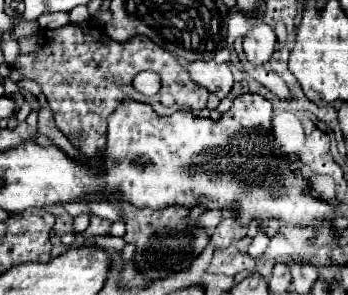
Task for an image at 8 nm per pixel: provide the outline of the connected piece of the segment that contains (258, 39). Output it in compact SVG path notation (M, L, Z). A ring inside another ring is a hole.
M257 22L255 28L245 36L243 50L251 66L263 66L265 62L271 60L275 52L275 44L277 44L277 36L273 28L265 22Z

